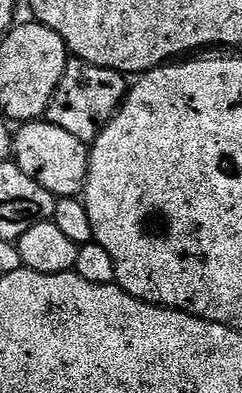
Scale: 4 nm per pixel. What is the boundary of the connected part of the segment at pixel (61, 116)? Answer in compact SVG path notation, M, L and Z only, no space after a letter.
M69 59L66 70L48 103L48 123L66 130L66 134L74 134L74 138L79 140L95 140L124 103L130 87L129 81L124 80L127 80L125 73L113 68L94 66L85 60Z

